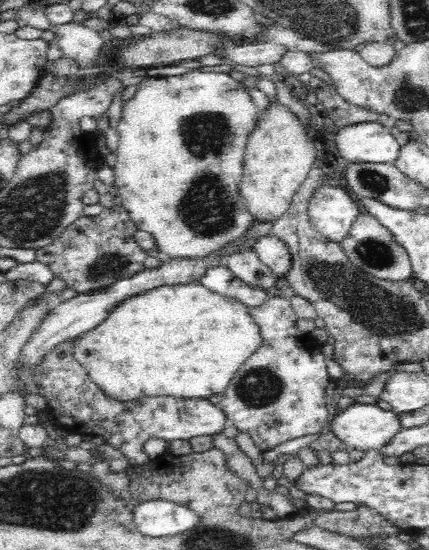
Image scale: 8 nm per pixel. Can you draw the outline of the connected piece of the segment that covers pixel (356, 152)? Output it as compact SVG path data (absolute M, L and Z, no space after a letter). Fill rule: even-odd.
M373 122L337 129L335 143L341 157L351 163L394 165L402 147L395 140L395 131Z

